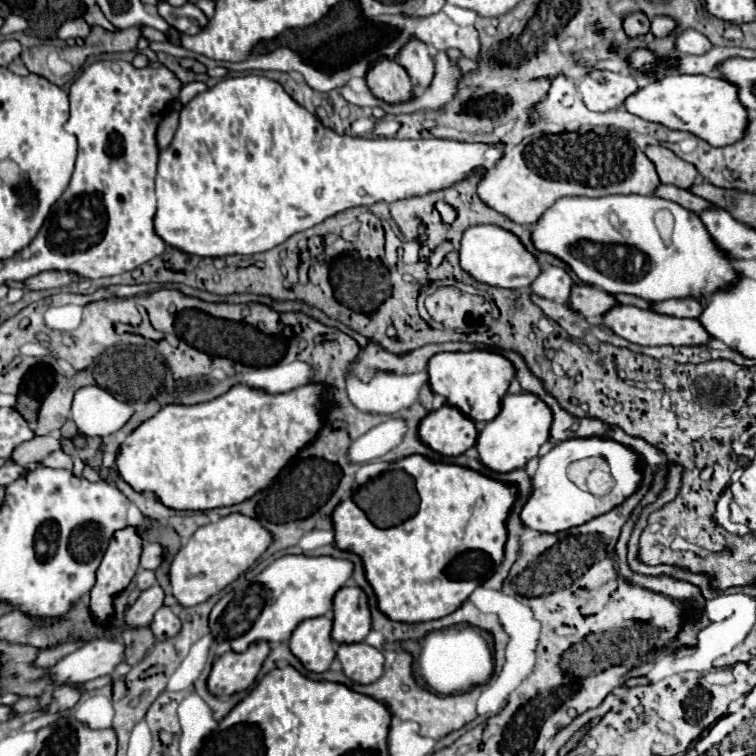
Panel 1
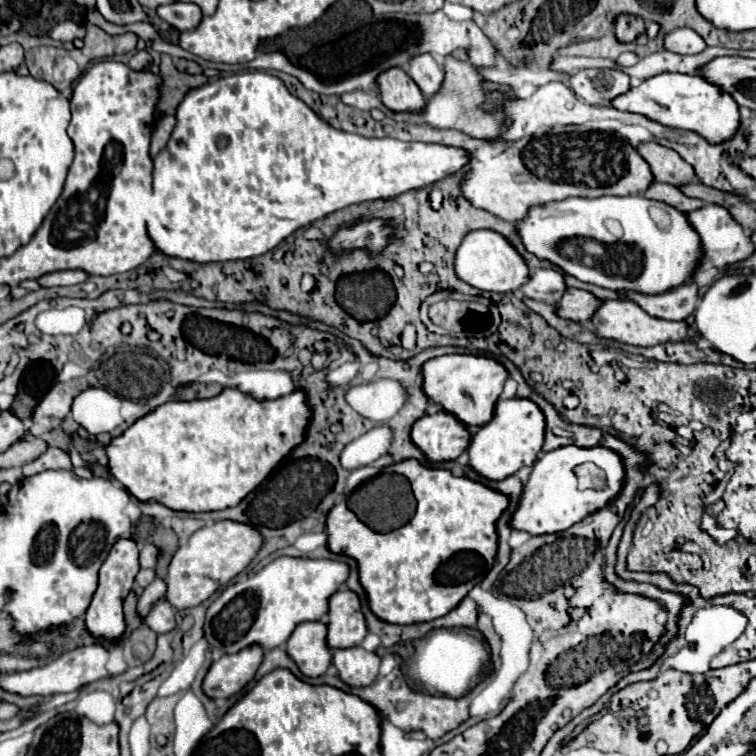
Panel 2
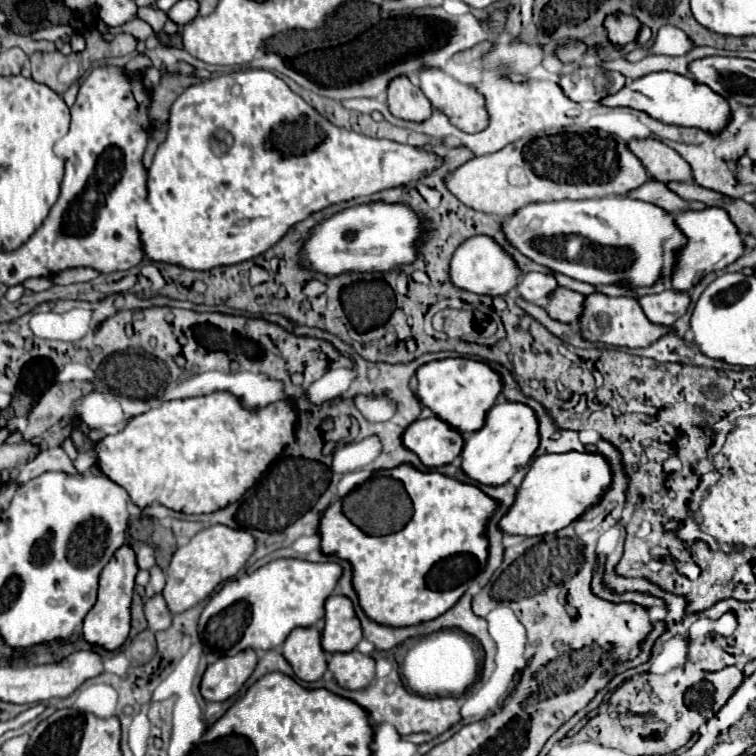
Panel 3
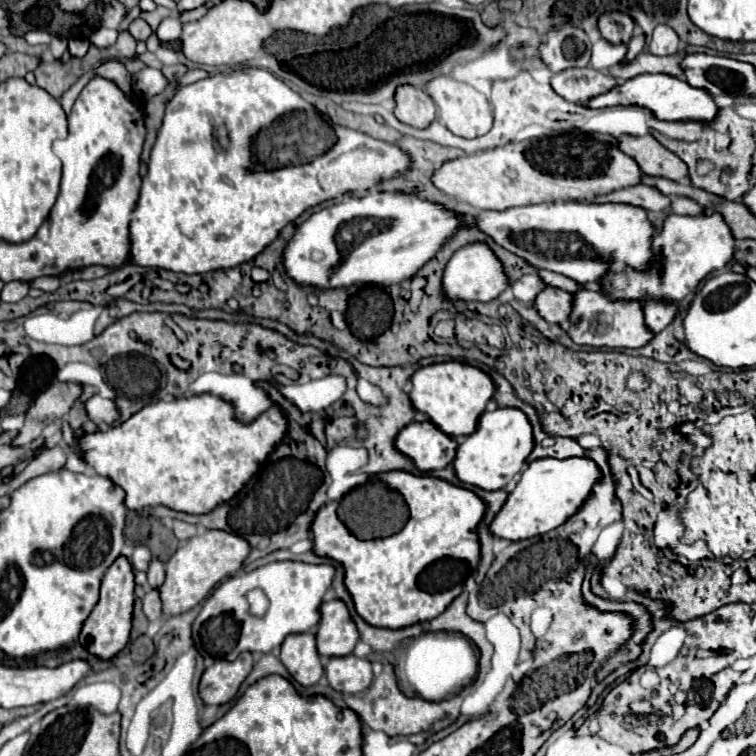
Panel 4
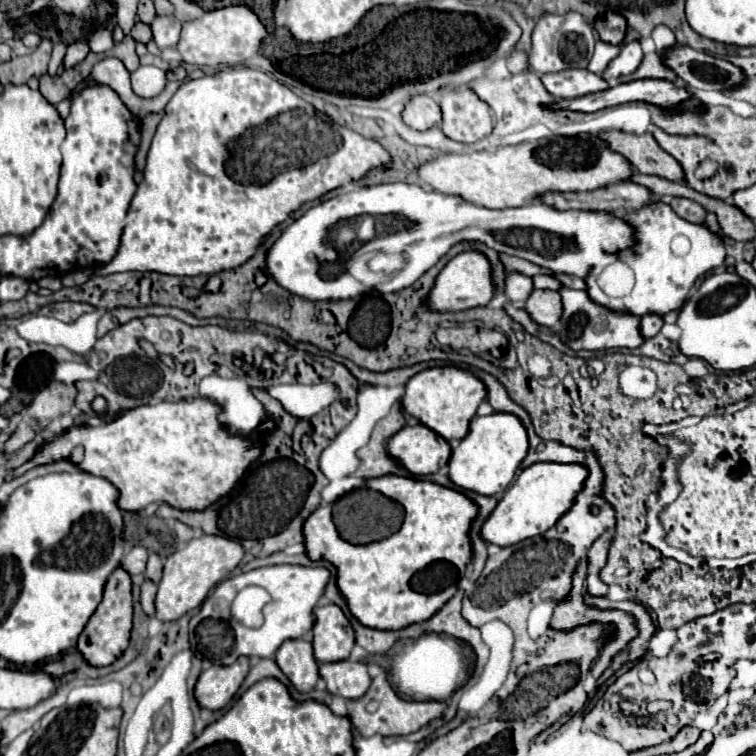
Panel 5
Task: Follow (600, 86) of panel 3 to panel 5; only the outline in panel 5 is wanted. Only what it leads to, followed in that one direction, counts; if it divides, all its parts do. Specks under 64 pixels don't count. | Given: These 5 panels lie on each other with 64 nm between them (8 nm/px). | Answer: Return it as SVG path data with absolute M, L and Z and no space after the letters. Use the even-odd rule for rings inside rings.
M568 68L564 72L546 74L542 82L548 88L548 92L552 92L552 96L566 98L566 100L574 100L610 88L610 84L600 74L582 68Z

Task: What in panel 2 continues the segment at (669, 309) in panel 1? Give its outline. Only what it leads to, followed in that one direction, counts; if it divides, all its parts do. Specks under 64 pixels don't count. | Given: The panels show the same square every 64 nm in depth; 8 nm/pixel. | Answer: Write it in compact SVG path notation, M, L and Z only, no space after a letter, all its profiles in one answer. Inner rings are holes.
M688 282L660 296L644 296L626 290L618 290L617 293L626 294L630 300L636 300L636 304L650 316L664 320L684 320L694 314L698 304L698 286L694 282Z

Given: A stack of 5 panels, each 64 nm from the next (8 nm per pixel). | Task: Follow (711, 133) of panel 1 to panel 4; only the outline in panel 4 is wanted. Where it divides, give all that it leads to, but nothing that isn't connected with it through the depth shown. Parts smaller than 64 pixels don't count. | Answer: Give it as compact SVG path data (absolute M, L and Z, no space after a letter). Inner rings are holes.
M642 74L624 84L612 88L604 96L596 96L588 102L590 108L606 108L606 106L642 106L650 110L658 120L668 122L712 122L718 114L718 106L710 92L704 88L692 88L688 82L670 76L670 74Z

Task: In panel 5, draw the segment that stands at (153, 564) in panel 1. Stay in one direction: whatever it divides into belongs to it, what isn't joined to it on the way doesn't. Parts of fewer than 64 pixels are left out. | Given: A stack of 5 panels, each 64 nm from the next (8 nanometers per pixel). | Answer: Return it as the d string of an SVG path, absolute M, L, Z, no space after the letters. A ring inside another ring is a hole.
M134 546L122 560L122 566L130 574L144 574L146 570L146 560L148 560L148 550L142 546Z

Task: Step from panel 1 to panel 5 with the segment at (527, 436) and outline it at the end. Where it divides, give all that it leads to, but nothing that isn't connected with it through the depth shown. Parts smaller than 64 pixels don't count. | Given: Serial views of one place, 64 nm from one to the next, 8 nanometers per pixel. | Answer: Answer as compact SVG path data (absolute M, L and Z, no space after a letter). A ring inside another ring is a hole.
M494 412L490 416L476 416L470 424L470 432L452 450L448 462L450 480L464 488L484 496L500 496L516 476L524 456L528 454L528 432L520 418L510 412Z

